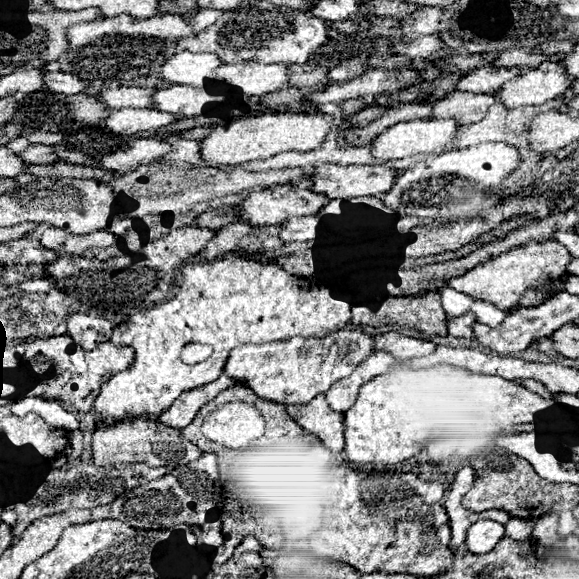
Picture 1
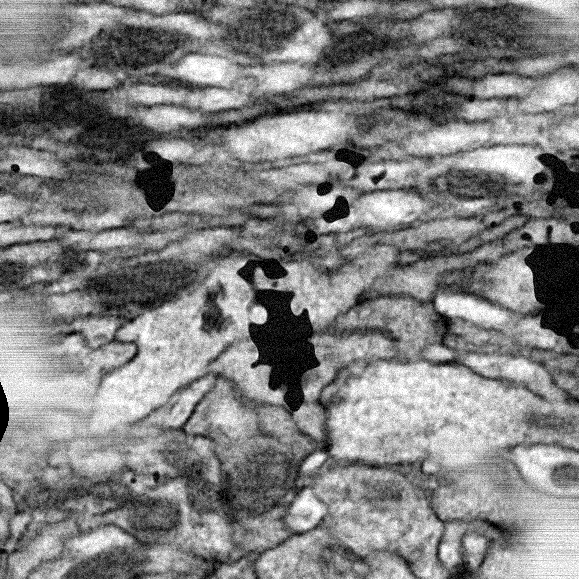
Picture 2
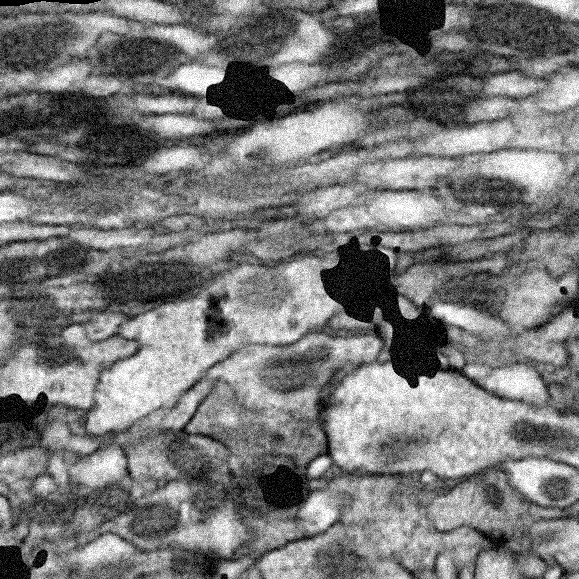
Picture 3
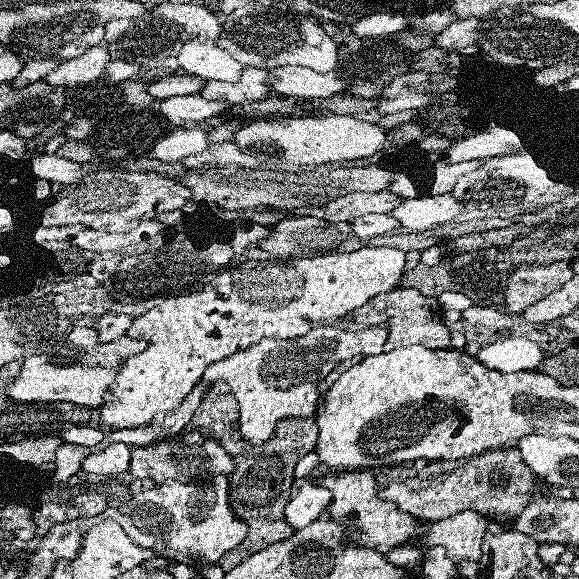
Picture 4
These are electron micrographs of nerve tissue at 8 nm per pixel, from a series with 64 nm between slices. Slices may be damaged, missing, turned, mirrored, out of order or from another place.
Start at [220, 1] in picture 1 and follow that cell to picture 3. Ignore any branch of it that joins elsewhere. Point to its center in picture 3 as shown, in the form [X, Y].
[241, 3]

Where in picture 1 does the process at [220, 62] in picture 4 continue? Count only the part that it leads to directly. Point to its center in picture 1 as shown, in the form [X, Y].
[183, 68]

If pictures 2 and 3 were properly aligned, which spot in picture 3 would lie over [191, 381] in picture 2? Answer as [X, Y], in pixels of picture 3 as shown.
[193, 382]

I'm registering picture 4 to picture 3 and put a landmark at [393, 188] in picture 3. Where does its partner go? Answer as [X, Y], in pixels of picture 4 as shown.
[401, 197]

